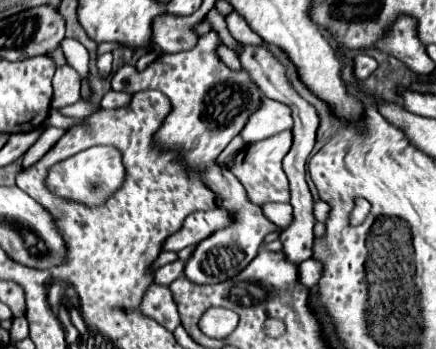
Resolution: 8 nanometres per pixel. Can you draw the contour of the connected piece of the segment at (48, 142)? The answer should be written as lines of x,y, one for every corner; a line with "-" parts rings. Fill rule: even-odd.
47,128
41,136
39,136
39,140
25,152
25,156
23,156
23,162
21,162
21,168
29,168
29,166
33,166
33,164
37,164
57,142
59,142
59,138
65,134
65,130
53,130
53,128

